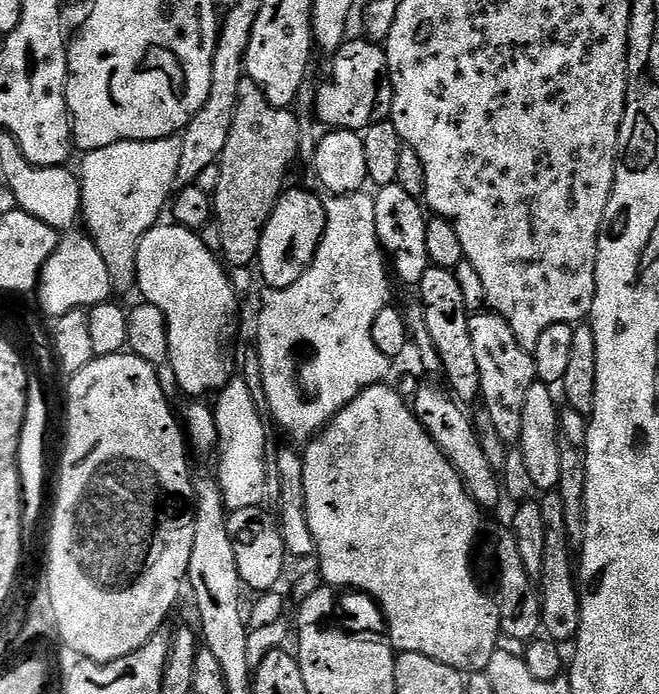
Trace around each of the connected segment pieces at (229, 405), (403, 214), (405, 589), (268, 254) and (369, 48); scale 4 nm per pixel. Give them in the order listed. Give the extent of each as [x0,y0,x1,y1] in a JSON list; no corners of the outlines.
[[214,376,267,513],[374,183,430,286],[303,383,502,674],[258,188,326,288],[316,38,392,133]]

